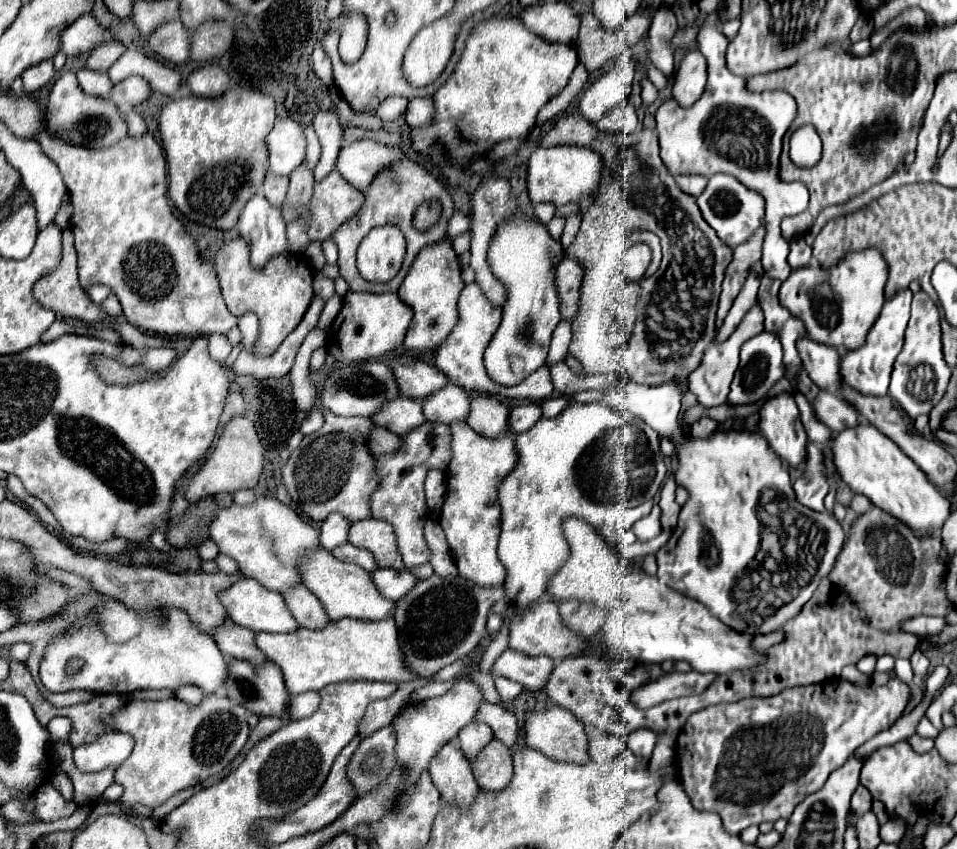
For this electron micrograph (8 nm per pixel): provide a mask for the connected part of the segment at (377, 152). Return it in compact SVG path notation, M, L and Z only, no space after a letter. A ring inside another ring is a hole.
M360 139L342 149L338 157L340 175L360 191L368 189L378 173L402 161L402 149L388 147L374 139Z

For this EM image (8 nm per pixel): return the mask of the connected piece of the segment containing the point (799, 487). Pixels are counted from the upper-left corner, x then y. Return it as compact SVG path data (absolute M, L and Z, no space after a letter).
M808 443L808 459L806 459L806 471L800 479L794 483L796 499L812 509L812 511L824 511L824 497L828 493L828 479L824 475L822 465L822 453Z

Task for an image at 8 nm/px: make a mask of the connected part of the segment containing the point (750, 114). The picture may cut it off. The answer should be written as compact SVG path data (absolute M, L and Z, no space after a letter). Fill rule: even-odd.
M716 13L706 15L698 27L698 49L708 61L708 83L702 97L692 107L680 107L678 101L666 99L656 111L656 131L660 139L660 157L672 175L726 173L738 177L746 187L762 193L766 199L766 235L762 245L762 267L768 277L784 281L790 275L786 263L788 241L780 235L780 221L808 209L806 185L790 185L780 179L782 137L796 117L796 101L780 97L780 91L748 91L746 79L736 77L726 67L728 39L719 30ZM744 109L744 111L738 111ZM738 121L744 125L744 137L738 139Z

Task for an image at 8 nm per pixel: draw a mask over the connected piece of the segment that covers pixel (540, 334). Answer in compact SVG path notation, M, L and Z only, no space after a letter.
M526 215L504 221L496 231L488 249L488 263L492 273L506 285L508 301L502 307L502 323L484 353L484 365L492 381L512 387L544 365L552 331L560 321L558 293L554 289L554 267L560 257L562 245L548 237L542 223Z

